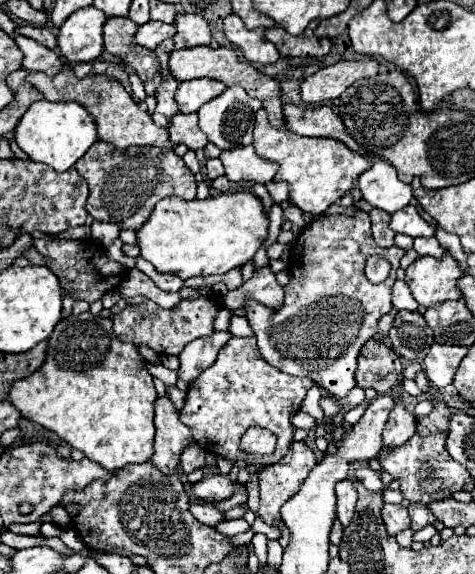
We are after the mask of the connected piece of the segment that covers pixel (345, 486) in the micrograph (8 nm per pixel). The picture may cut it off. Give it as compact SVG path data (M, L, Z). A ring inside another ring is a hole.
M346 479L346 481L338 483L336 497L338 497L338 519L344 527L348 527L350 519L354 517L354 507L356 507L356 501L358 501L358 493L352 487L352 483Z

